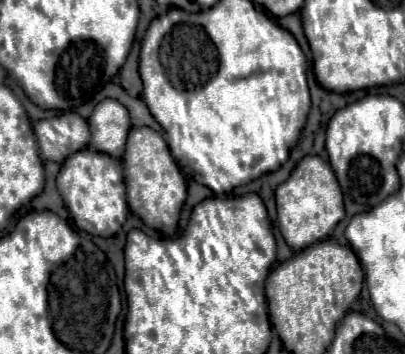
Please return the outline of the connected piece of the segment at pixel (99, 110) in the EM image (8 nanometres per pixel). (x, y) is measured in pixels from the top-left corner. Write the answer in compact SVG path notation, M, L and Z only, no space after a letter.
M104 99L94 107L88 123L92 131L90 147L94 151L120 159L130 131L130 117L126 107L116 99Z

